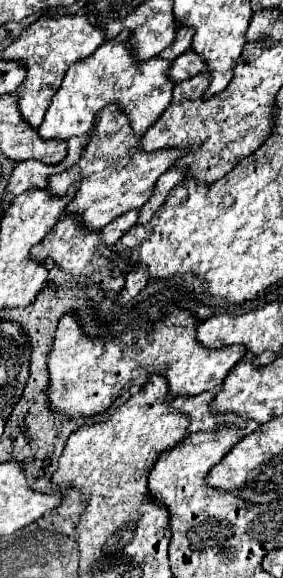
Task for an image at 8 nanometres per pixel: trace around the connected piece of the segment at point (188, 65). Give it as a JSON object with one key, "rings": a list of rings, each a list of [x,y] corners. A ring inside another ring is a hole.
{"rings":[[[188,49],[186,53],[182,53],[170,67],[170,77],[180,83],[184,79],[190,79],[198,73],[204,71],[204,59],[200,59],[192,49]]]}

